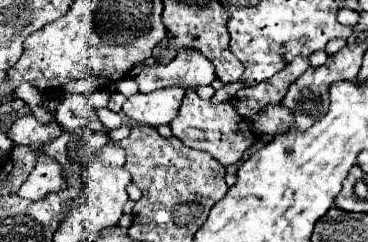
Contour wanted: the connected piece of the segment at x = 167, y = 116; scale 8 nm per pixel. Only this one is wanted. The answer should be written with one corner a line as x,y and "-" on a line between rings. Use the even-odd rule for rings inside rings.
182,86
154,90
150,94
136,92
136,94
128,96
122,110
136,124
148,124
148,126
170,124
174,120
174,116
178,114
184,92
186,92
186,88
182,88

